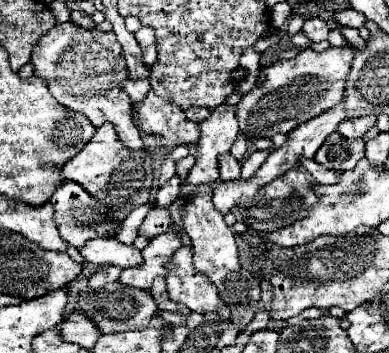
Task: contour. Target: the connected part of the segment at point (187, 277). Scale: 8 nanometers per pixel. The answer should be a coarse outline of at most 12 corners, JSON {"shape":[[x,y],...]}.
{"shape":[[192,249],[172,255],[166,283],[172,301],[194,313],[230,319],[216,287],[192,267]]}

